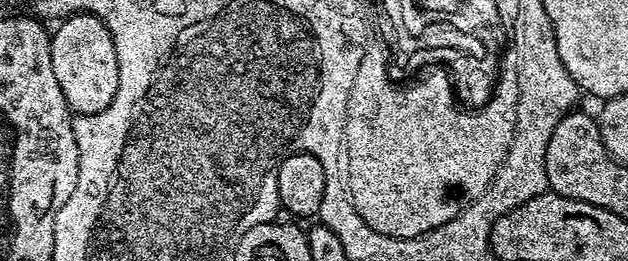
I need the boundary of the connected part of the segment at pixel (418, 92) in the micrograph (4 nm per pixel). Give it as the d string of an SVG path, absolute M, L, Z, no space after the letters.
M368 44L349 91L346 142L351 198L357 215L373 231L390 237L420 237L458 217L466 205L474 203L491 186L491 180L507 158L510 147L507 141L512 144L515 133L507 133L503 125L495 125L491 113L483 107L476 108L476 113L459 109L457 89L446 68L436 68L436 73L424 72L420 81L410 82L411 87L396 89L391 82L392 74L387 71L388 54L383 51L382 44Z

